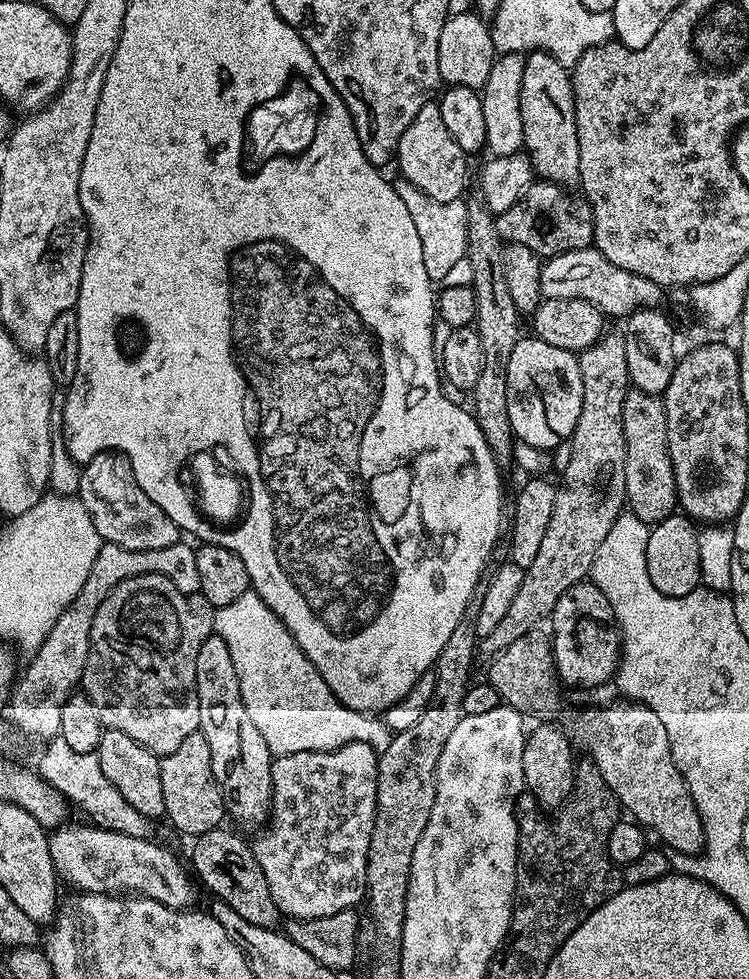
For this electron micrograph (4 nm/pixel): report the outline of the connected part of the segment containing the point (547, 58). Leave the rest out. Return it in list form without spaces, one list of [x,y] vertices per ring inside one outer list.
[[[529,51],[524,62],[520,105],[523,151],[527,152],[532,160],[533,173],[539,179],[548,180],[552,184],[579,185],[578,126],[574,114],[574,90],[569,69],[548,52]]]

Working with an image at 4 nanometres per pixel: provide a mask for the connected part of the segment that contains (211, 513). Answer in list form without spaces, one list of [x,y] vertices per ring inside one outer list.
[[[195,444],[187,449],[186,455],[175,462],[175,486],[186,490],[189,496],[189,505],[196,511],[198,517],[204,522],[217,526],[235,526],[246,522],[254,502],[251,493],[250,480],[243,467],[239,466],[234,458],[221,444],[203,448]]]

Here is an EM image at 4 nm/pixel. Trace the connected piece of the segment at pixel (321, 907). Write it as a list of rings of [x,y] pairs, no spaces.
[[[350,742],[338,750],[329,752],[299,752],[289,756],[278,756],[272,761],[272,811],[268,817],[264,832],[257,840],[251,841],[252,853],[258,858],[258,866],[262,866],[262,874],[266,874],[266,886],[270,886],[270,894],[285,917],[294,920],[313,920],[326,918],[330,914],[338,914],[347,908],[355,909],[356,903],[365,899],[366,862],[370,854],[370,834],[374,834],[374,818],[376,817],[376,795],[378,794],[378,754],[370,746],[362,742]]]

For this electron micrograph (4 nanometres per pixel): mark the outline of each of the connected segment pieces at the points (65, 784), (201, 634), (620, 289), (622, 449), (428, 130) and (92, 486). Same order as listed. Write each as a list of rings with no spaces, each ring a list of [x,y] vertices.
[[[60,735],[56,736],[43,747],[45,748],[37,771],[48,784],[54,786],[69,803],[82,808],[95,825],[108,828],[113,832],[124,833],[130,837],[146,838],[151,832],[149,817],[139,814],[134,806],[126,802],[122,794],[102,771],[101,763],[95,752],[79,754],[67,745]]]
[[[142,574],[138,578],[126,578],[126,582],[118,582],[118,586],[114,586],[114,590],[110,590],[110,594],[101,602],[94,614],[94,626],[90,626],[90,654],[86,658],[86,666],[80,679],[83,695],[88,696],[90,702],[94,702],[94,710],[98,710],[98,718],[104,723],[105,729],[122,730],[122,734],[134,738],[134,742],[146,746],[146,750],[150,750],[158,757],[174,754],[174,750],[178,750],[179,744],[185,738],[190,738],[190,734],[200,730],[198,690],[196,689],[198,649],[202,646],[202,642],[206,642],[208,636],[213,635],[213,632],[214,609],[210,602],[206,602],[204,596],[178,590],[174,586],[174,582],[170,582],[158,574]]]
[[[595,246],[570,250],[566,254],[549,256],[541,263],[540,294],[545,300],[585,300],[604,313],[605,317],[627,318],[639,308],[655,308],[661,302],[662,289],[650,278],[630,274],[622,266],[614,266]]]
[[[605,331],[600,339],[595,340],[589,348],[579,353],[582,370],[582,414],[578,414],[578,426],[572,431],[570,462],[566,470],[559,473],[556,497],[554,498],[554,514],[542,537],[542,546],[534,557],[534,562],[524,569],[522,587],[514,598],[510,610],[502,617],[502,622],[494,626],[494,630],[483,637],[478,644],[481,657],[491,658],[498,655],[510,642],[518,642],[522,634],[537,631],[540,623],[551,617],[554,606],[570,586],[581,583],[591,573],[594,554],[598,554],[598,546],[606,542],[606,534],[610,534],[610,526],[625,511],[626,497],[626,446],[622,430],[622,410],[626,402],[626,394],[630,391],[630,381],[626,370],[626,346],[623,335],[619,331]]]
[[[429,102],[414,114],[414,122],[406,126],[406,134],[396,147],[395,163],[400,163],[399,175],[409,180],[422,194],[434,198],[434,202],[454,204],[461,199],[464,187],[468,184],[468,160],[469,157],[454,142],[450,130],[446,130],[446,122],[442,122],[442,110],[439,103]]]
[[[105,450],[97,452],[95,456],[87,457],[84,469],[80,472],[80,492],[78,498],[86,506],[90,518],[94,522],[94,530],[98,530],[101,541],[114,546],[122,546],[126,550],[162,550],[162,546],[174,546],[181,543],[182,533],[180,528],[154,502],[142,486],[138,486],[138,478],[134,478],[134,470],[130,462],[124,457],[123,452]]]

